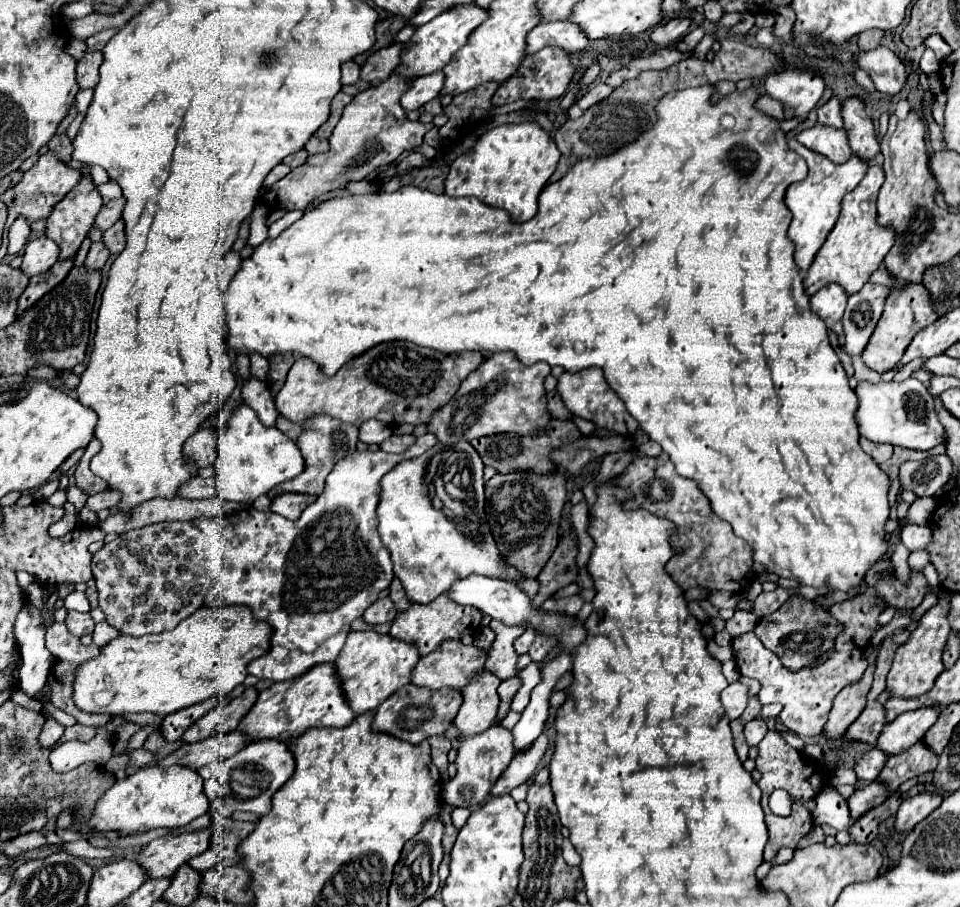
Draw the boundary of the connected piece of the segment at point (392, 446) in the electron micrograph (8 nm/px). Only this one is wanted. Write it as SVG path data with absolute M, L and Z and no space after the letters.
M392 435L390 439L386 439L386 441L380 445L380 449L382 449L382 451L388 451L388 453L402 453L402 451L406 451L414 441L416 441L414 435Z

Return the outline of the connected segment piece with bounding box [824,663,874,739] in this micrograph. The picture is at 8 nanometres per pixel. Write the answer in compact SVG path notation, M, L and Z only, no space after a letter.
M874 663L868 665L868 669L864 671L864 675L858 679L858 683L846 685L846 689L842 689L836 695L834 707L830 711L830 719L824 725L824 733L830 739L838 739L842 733L846 733L846 729L864 711L864 707L866 707L866 695L868 695L870 687L872 687L872 675L874 675Z

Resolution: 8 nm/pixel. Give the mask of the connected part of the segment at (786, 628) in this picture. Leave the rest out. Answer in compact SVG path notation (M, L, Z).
M798 595L790 597L772 615L762 617L754 629L762 645L772 653L776 653L784 663L784 667L792 671L814 665L824 653L828 653L834 647L834 639L840 631L842 631L842 625L836 619L832 619L824 607L814 607L812 601L804 601Z

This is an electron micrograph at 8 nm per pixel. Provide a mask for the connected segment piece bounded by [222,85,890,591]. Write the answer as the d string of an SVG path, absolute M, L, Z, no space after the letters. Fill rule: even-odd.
M704 85L704 87L694 87L694 89L684 89L684 91L676 91L670 93L666 97L662 97L662 101L656 105L658 111L658 123L652 127L652 131L640 135L636 141L632 141L632 145L628 143L626 147L622 147L620 151L616 151L614 155L608 157L598 157L598 159L586 159L586 161L578 161L560 181L556 183L548 183L542 189L538 199L538 213L526 221L526 223L512 223L508 213L502 209L494 209L484 205L482 201L474 199L474 197L464 197L464 199L452 199L448 195L436 195L432 191L424 191L418 187L402 187L394 193L376 193L376 195L346 195L346 197L334 197L328 201L322 201L318 207L306 211L296 223L292 223L288 229L284 229L276 239L266 239L262 245L258 245L252 255L248 259L242 259L240 269L236 271L236 275L232 277L232 281L228 283L226 291L224 291L224 305L225 318L223 329L225 331L225 342L227 350L230 349L234 353L240 355L252 355L252 353L260 353L264 357L270 357L274 353L294 353L300 357L308 357L312 359L322 371L324 375L332 377L344 363L348 363L352 357L364 353L366 349L378 345L378 343L386 343L386 341L412 341L420 347L430 347L442 353L458 353L458 351L512 351L524 365L534 365L538 361L546 361L548 365L560 365L570 373L576 373L580 369L586 367L602 367L604 375L610 379L610 387L618 393L618 397L624 401L626 409L630 411L630 415L640 423L640 427L650 435L652 441L660 443L660 447L664 449L664 453L670 455L670 461L674 463L676 471L682 477L690 477L698 483L700 491L708 497L712 511L728 521L734 529L734 535L744 539L750 547L752 547L752 557L756 563L764 565L764 569L768 573L776 573L778 577L790 577L796 579L800 585L810 585L810 587L828 587L830 591L852 591L852 589L860 589L864 575L868 573L868 569L878 563L886 553L890 543L886 541L886 521L890 517L890 503L888 503L888 489L890 489L890 479L886 477L886 473L880 469L880 465L862 451L862 447L858 445L858 425L854 421L854 411L858 407L858 399L854 389L848 385L848 377L844 373L844 367L834 351L834 347L830 345L828 339L828 329L824 325L824 321L810 311L808 299L806 299L806 291L802 285L802 271L800 267L794 263L794 245L792 241L786 237L788 225L790 225L790 211L784 205L784 191L792 181L802 181L808 175L808 165L806 161L796 155L794 151L788 149L786 145L786 137L784 131L780 129L780 125L770 119L766 113L760 113L754 109L754 101L756 101L756 91L750 87L744 93L734 91L732 95L720 99L716 105L710 103L710 93L712 87Z

